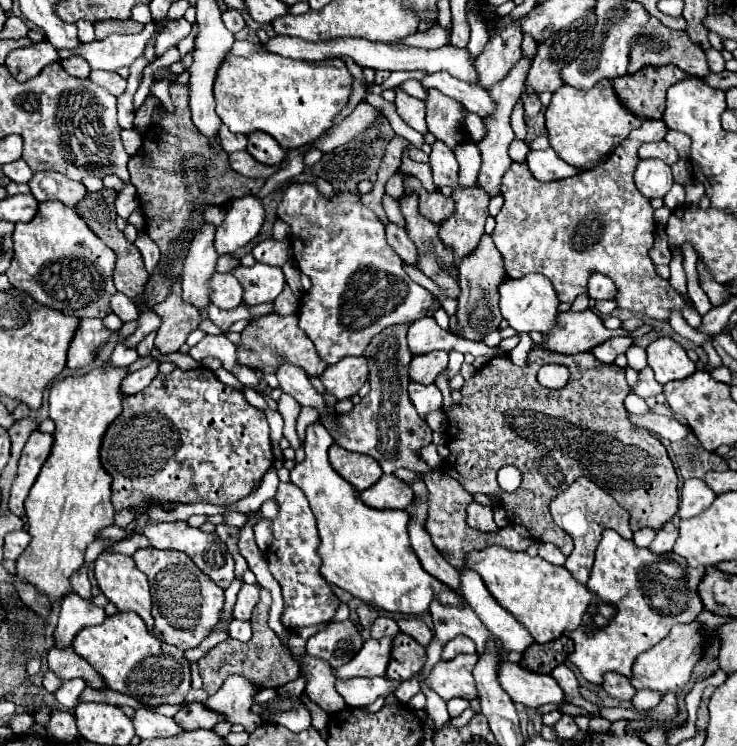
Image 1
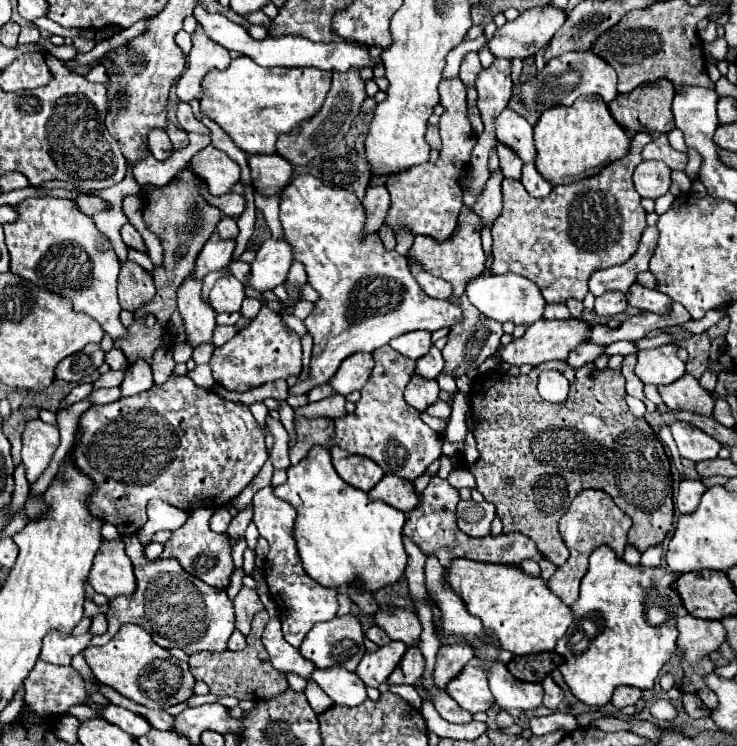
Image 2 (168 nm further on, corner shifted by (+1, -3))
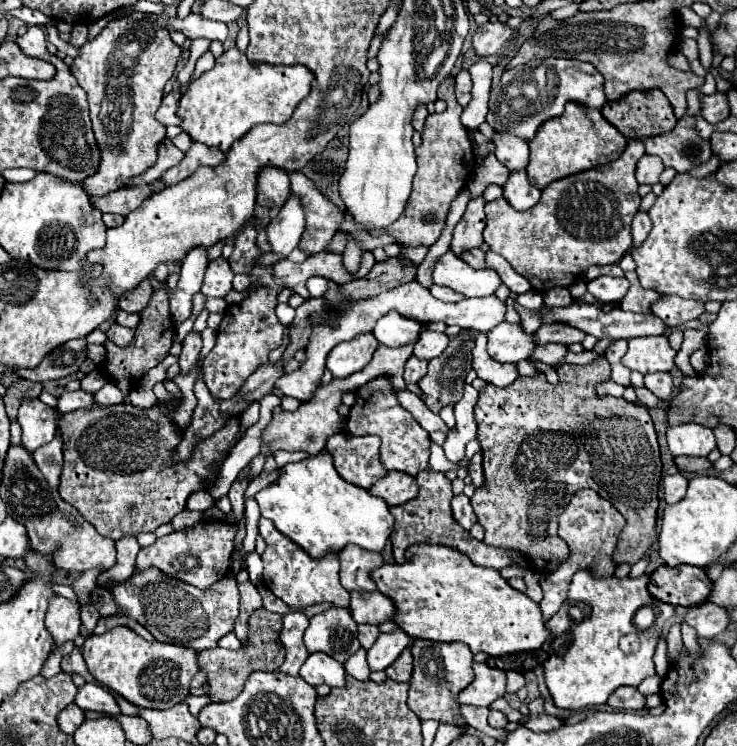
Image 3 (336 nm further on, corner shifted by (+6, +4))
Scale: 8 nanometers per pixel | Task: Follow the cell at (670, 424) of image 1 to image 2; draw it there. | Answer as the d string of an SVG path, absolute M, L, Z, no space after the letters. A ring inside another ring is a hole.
M683 421L671 423L671 433L681 457L691 461L715 459L721 449L721 445L713 437L709 437L701 429L695 429L693 425L683 425Z

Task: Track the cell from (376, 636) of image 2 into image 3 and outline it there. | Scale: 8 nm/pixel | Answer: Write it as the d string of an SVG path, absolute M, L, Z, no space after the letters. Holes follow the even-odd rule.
M368 624L360 626L360 628L358 628L358 640L360 640L360 646L368 650L368 648L376 642L378 634L380 634L378 626L368 626Z

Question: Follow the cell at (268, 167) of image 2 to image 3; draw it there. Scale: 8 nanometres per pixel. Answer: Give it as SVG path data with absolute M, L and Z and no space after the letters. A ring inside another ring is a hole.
M264 168L258 176L258 204L270 210L282 208L290 196L290 178L280 168Z

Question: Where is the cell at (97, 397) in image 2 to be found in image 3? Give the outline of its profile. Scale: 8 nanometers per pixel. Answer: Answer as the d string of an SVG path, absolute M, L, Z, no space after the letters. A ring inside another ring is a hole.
M76 390L76 392L62 392L58 396L58 406L56 410L64 416L64 414L70 414L74 410L82 410L82 408L90 408L94 404L92 400L92 394L84 392L84 390Z

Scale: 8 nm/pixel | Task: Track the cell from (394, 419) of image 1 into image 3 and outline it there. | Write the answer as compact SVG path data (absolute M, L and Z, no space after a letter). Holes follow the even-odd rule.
M376 378L374 382L368 382L356 392L356 404L350 408L350 416L346 420L346 432L360 436L360 434L380 434L382 438L382 464L386 470L400 470L410 476L416 476L418 472L428 468L430 458L430 434L412 418L408 410L404 410L398 400L396 392L388 378ZM380 426L380 432L378 432ZM410 442L410 446L408 446ZM408 448L412 452L412 460L408 462Z

